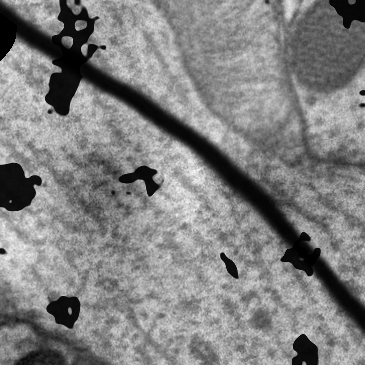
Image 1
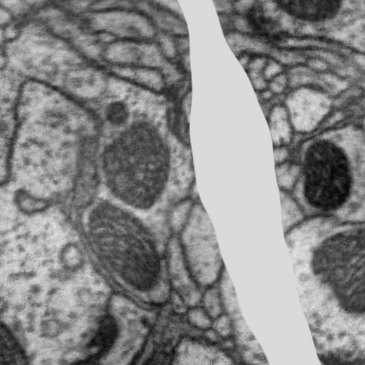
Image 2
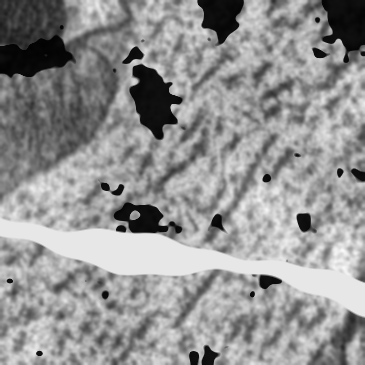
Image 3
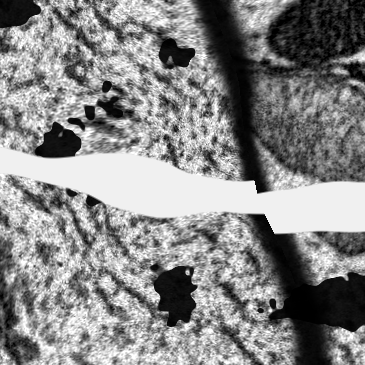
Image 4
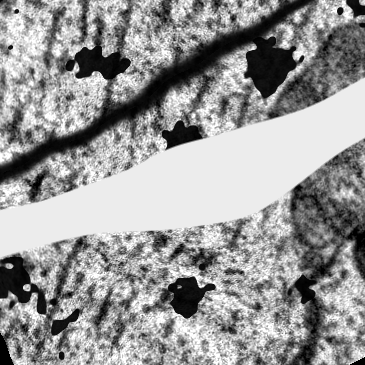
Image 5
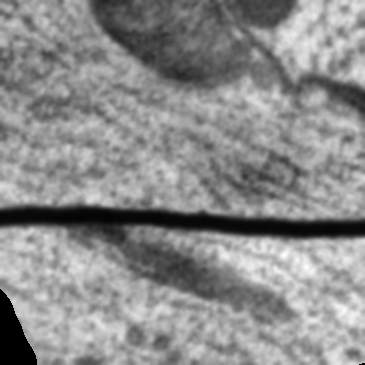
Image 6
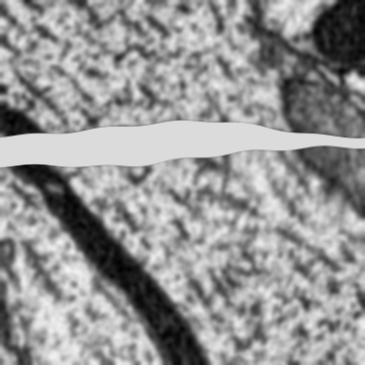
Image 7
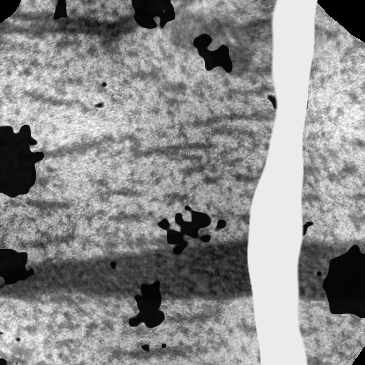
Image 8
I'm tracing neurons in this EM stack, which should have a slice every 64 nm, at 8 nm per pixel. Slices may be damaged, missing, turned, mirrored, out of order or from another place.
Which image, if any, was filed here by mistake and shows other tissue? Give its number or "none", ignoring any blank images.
2

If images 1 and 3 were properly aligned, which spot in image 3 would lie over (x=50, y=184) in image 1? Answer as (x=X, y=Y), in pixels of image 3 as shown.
(x=211, y=332)

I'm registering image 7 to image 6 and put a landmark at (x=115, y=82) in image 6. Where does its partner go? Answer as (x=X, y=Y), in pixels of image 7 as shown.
(x=317, y=231)

